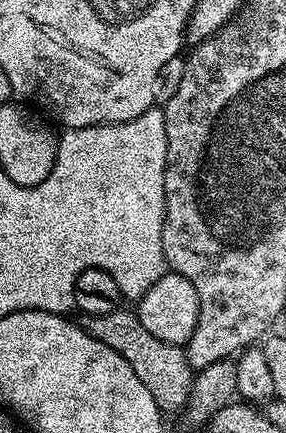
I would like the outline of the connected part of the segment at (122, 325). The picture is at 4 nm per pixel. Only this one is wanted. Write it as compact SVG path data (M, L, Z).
M128 307L116 308L111 314L95 314L85 316L83 327L91 338L99 338L99 342L104 342L106 346L111 346L119 354L123 354L123 359L131 370L139 377L139 382L147 386L151 398L161 407L162 413L180 413L186 402L189 401L189 391L193 385L194 369L189 367L189 359L184 347L171 342L163 342L163 338L155 338L143 327L143 322L139 322L136 311L127 310Z

